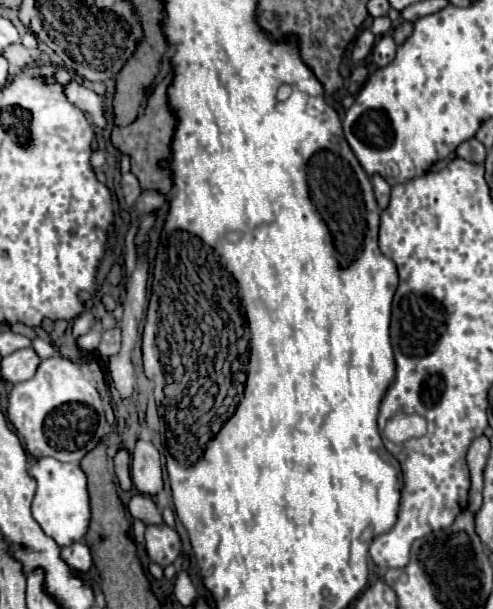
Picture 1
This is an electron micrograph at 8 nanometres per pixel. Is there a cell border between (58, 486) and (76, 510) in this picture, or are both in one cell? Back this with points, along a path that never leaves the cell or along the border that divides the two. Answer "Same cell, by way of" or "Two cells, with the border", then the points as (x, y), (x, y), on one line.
Same cell, by way of (69, 494)

